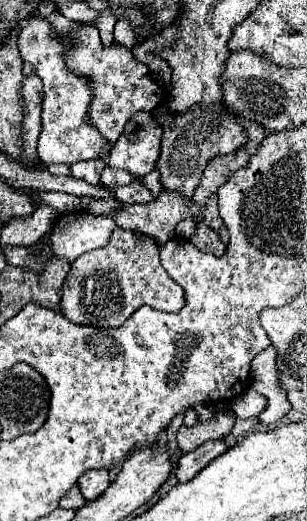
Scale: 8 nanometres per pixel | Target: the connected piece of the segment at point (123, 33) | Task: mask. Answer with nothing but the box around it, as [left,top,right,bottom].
[114,17,135,49]

